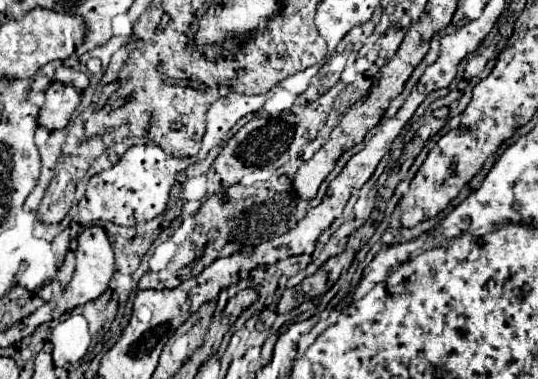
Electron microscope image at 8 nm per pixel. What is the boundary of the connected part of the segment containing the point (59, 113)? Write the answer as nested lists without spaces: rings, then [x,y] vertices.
[[[53,82],[47,90],[45,90],[45,102],[39,110],[37,122],[39,126],[47,128],[47,130],[61,130],[69,124],[75,108],[81,102],[81,94],[79,90],[67,86],[67,84],[59,84]]]

